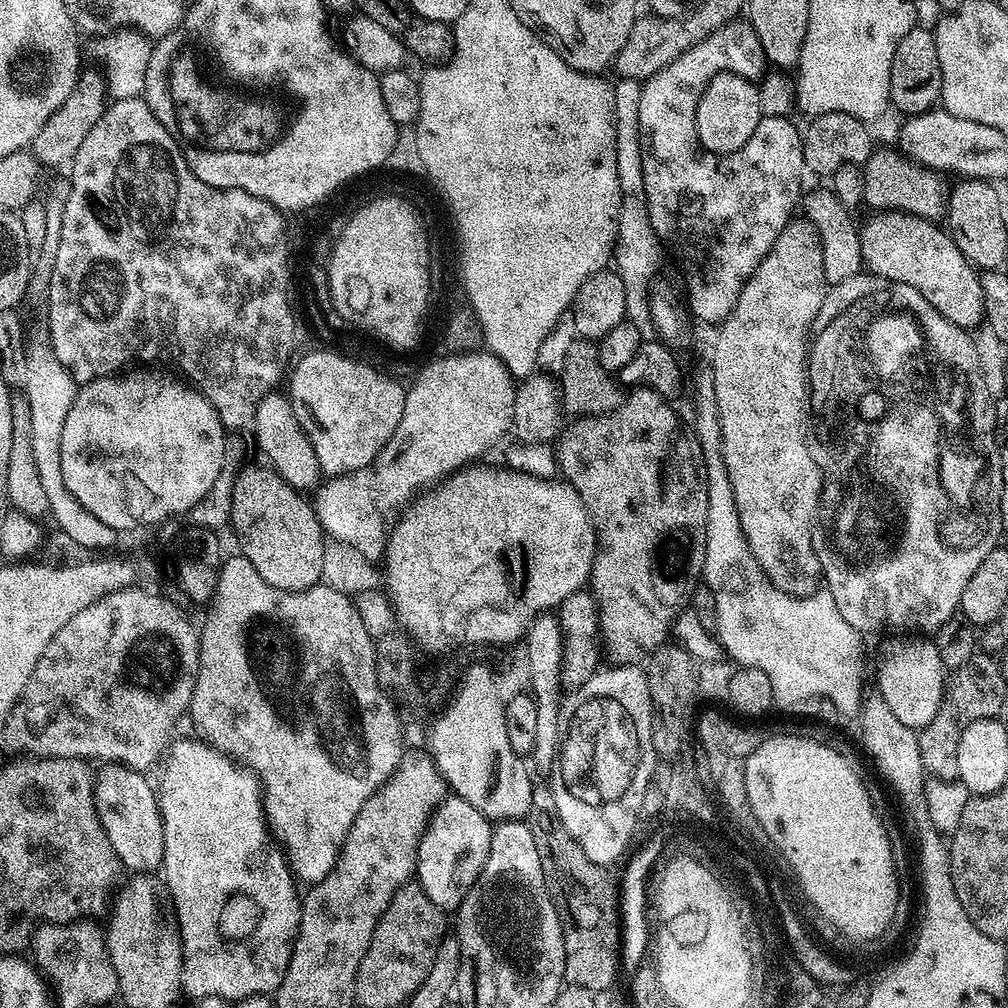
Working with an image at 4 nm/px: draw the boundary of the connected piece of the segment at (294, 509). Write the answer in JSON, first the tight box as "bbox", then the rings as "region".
{"bbox":[231,466,326,592],"region":[[[271,466],[264,468],[241,467],[236,474],[234,494],[232,495],[232,522],[231,531],[236,531],[236,540],[240,543],[239,551],[278,590],[287,592],[301,592],[321,583],[326,569],[322,566],[322,554],[326,533],[320,527],[320,519],[316,516],[315,507],[304,501],[305,497],[277,474]]]}

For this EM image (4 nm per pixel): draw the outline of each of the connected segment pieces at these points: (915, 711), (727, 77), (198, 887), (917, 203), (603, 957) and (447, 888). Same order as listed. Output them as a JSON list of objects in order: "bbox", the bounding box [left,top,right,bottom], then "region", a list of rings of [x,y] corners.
[{"bbox":[876,634,946,730],"region":[[[896,634],[893,640],[888,640],[880,648],[880,665],[876,668],[876,680],[878,689],[886,705],[893,711],[894,717],[906,726],[919,730],[925,728],[938,714],[938,706],[944,697],[944,685],[946,683],[946,669],[942,666],[942,658],[938,658],[938,650],[935,643],[928,638],[905,638]]]},{"bbox":[696,71,761,155],"region":[[[730,71],[719,72],[710,80],[699,98],[696,129],[700,145],[716,155],[736,153],[749,141],[761,118],[759,87],[749,77]]]},{"bbox":[158,739,301,1002],"region":[[[203,739],[180,740],[167,749],[166,759],[163,761],[164,773],[158,780],[158,799],[160,801],[160,817],[164,827],[164,863],[162,865],[162,880],[166,891],[172,897],[172,907],[176,909],[176,927],[180,930],[180,945],[184,955],[182,966],[182,992],[192,1000],[204,1000],[207,996],[221,996],[224,1000],[235,1002],[243,996],[262,996],[275,993],[280,987],[286,966],[290,962],[292,941],[296,939],[296,931],[300,925],[301,893],[296,893],[298,881],[288,867],[288,858],[283,848],[274,839],[264,815],[264,801],[262,799],[262,785],[255,772],[245,765],[235,761],[231,756],[212,747]]]},{"bbox":[862,147,948,222],"region":[[[877,147],[862,165],[865,178],[865,196],[863,203],[877,213],[905,212],[923,220],[940,222],[945,219],[948,206],[948,192],[942,181],[941,173],[913,164],[897,151]]]},{"bbox":[526,778,621,987],"region":[[[540,778],[533,783],[526,823],[530,834],[534,834],[534,846],[538,846],[546,890],[562,926],[568,976],[579,985],[605,987],[613,976],[617,955],[616,925],[621,922],[621,889],[617,877],[612,877],[605,865],[586,858],[582,846],[578,846],[578,842],[574,842],[562,827],[553,785],[544,780],[547,779]]]},{"bbox":[414,794,492,914],"region":[[[452,794],[437,804],[420,835],[414,873],[420,889],[434,906],[448,914],[459,909],[490,854],[492,830],[488,817],[474,810],[461,796]]]}]

